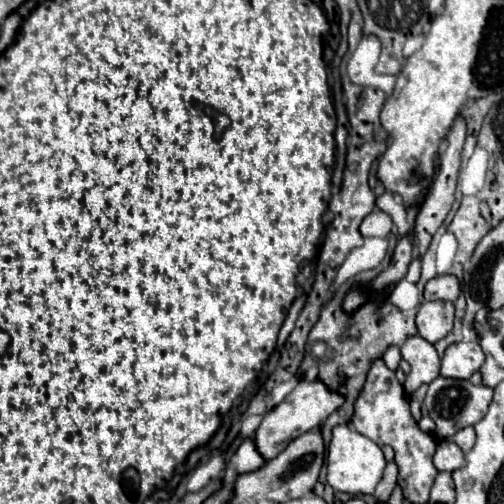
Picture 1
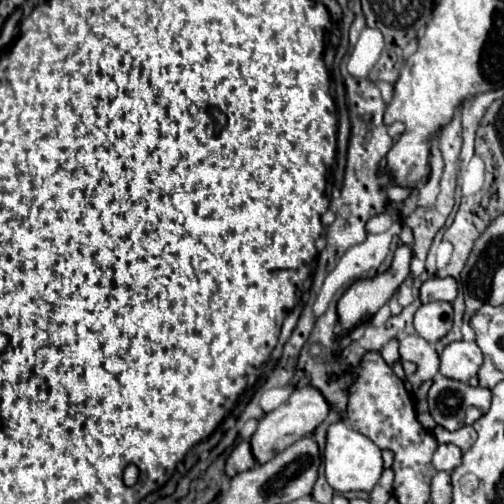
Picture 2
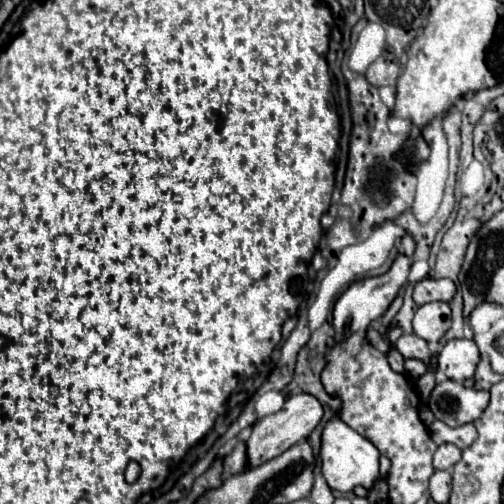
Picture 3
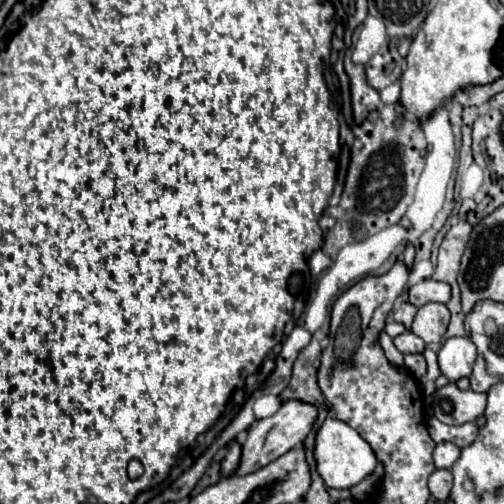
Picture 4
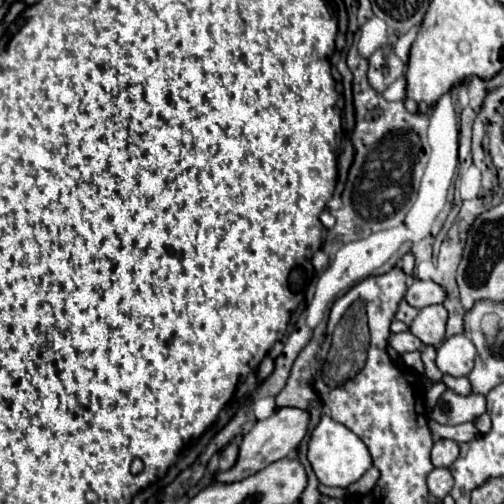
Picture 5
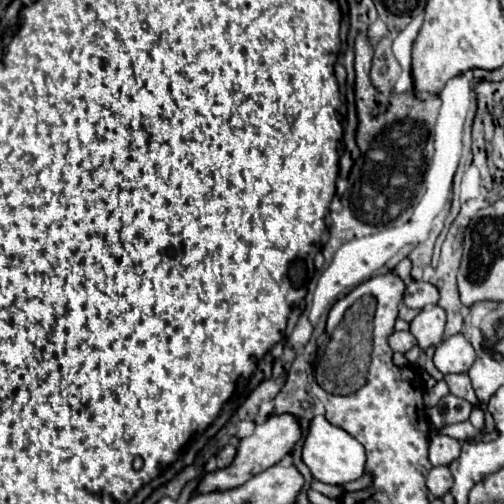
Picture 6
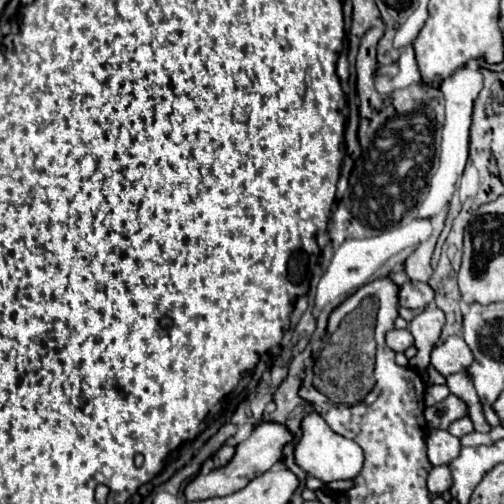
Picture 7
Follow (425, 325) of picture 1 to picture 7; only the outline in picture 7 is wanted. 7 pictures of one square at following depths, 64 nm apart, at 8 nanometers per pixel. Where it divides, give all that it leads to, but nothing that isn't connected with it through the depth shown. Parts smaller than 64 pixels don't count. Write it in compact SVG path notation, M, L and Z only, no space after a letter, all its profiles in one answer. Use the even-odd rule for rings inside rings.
M430 304L424 312L420 312L412 322L410 322L410 332L414 336L414 346L418 354L410 358L410 368L414 372L426 372L430 364L430 352L436 346L440 332L444 326L444 312Z

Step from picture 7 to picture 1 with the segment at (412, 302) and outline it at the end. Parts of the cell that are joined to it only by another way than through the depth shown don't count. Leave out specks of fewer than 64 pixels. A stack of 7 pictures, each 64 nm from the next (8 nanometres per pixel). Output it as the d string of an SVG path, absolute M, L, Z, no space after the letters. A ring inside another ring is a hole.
M436 276L424 286L424 300L450 300L454 302L460 294L456 276Z

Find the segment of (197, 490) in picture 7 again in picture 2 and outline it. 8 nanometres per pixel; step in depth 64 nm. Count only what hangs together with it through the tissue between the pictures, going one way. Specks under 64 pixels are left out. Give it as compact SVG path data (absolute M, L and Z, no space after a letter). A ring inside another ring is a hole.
M312 386L296 388L292 392L292 396L282 406L278 406L276 410L272 410L270 414L264 414L260 418L258 428L250 438L250 446L252 446L252 454L254 454L256 464L264 464L264 462L272 460L278 452L286 450L296 440L310 436L314 432L314 428L328 416L328 410L330 410L330 406L326 404L326 400L322 398L322 394L316 388L312 388Z

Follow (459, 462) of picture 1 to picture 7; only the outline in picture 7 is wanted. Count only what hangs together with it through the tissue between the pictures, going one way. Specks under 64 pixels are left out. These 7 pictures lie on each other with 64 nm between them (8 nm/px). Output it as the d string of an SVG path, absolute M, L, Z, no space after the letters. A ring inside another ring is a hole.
M430 430L426 446L428 446L428 460L432 462L432 466L450 464L462 448L460 440L452 436L448 430Z

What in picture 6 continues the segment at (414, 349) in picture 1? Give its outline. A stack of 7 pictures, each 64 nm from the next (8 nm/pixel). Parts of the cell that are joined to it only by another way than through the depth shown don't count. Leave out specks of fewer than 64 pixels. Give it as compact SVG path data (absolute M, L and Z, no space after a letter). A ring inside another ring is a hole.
M392 332L388 342L394 352L402 352L402 354L408 352L412 346L416 346L416 338L410 332Z

